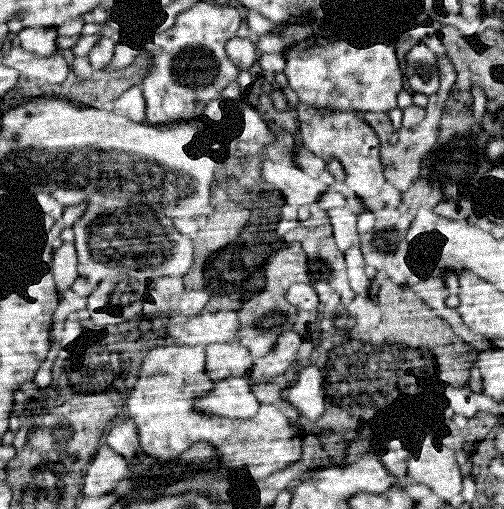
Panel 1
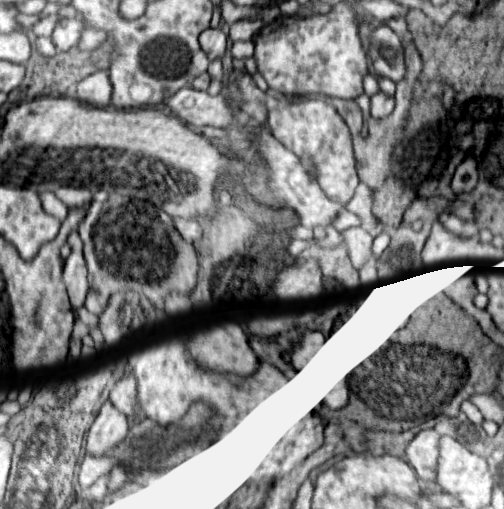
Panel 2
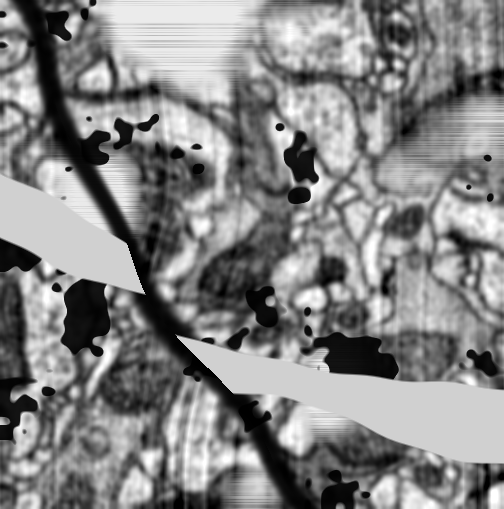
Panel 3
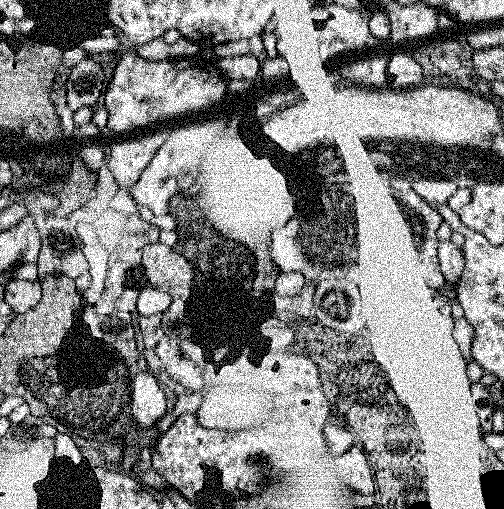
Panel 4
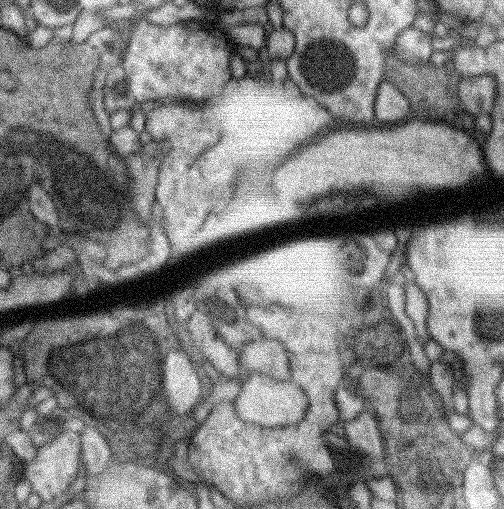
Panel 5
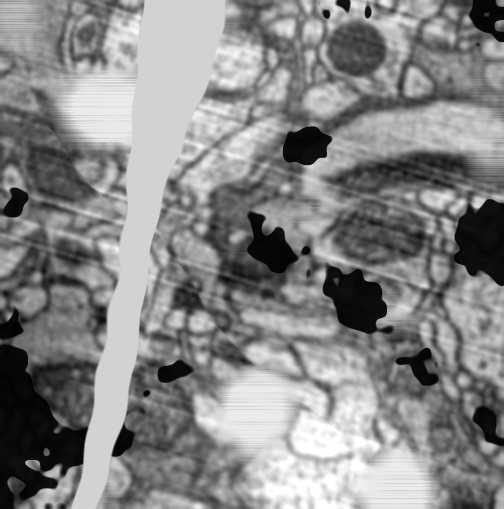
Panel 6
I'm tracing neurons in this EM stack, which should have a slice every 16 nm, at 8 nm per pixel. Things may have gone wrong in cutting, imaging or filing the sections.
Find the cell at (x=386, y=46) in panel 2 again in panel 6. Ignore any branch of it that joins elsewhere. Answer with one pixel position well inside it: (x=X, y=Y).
(x=87, y=34)

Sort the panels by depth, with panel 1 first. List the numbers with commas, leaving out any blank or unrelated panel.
1, 2, 3, 4, 5, 6

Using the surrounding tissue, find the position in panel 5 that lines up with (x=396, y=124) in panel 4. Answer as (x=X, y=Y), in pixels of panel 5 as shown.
(x=384, y=166)

